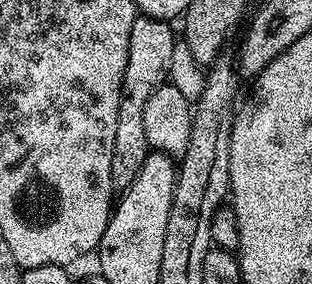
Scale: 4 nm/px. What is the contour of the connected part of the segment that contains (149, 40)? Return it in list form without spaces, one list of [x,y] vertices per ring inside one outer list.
[[[138,16],[134,28],[130,28],[130,48],[126,60],[126,72],[122,76],[120,103],[118,104],[118,129],[114,131],[114,156],[112,157],[112,184],[117,191],[123,192],[134,184],[138,172],[148,159],[150,147],[146,140],[146,100],[154,96],[158,87],[169,81],[168,69],[178,34],[171,30],[163,18]]]

